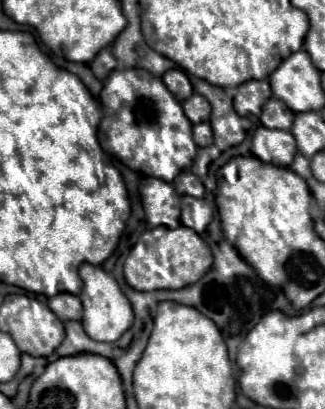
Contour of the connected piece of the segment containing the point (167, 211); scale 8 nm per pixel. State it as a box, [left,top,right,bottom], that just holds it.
[141,178,181,228]

